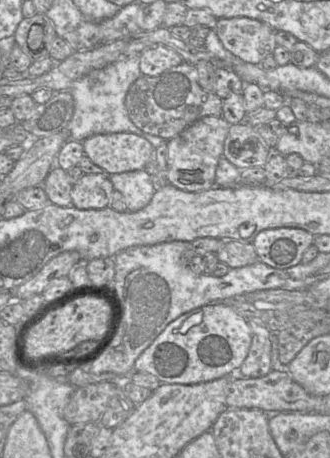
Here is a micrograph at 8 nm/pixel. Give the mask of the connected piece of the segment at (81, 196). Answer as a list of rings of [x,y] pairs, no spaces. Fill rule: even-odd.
[[[84,174],[71,190],[72,206],[80,210],[109,207],[114,187],[109,177]]]

